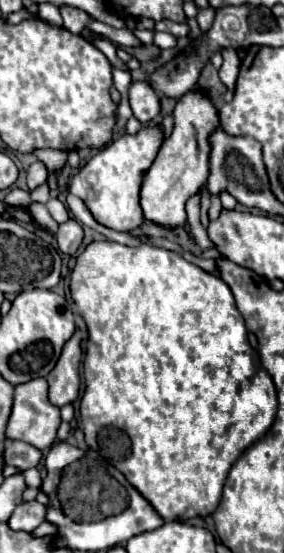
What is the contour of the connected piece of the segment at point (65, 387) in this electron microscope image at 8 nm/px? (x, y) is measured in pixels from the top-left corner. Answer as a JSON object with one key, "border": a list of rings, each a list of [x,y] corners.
{"border":[[[76,332],[64,346],[60,360],[56,362],[56,368],[48,374],[48,400],[50,404],[62,408],[66,404],[72,404],[78,398],[80,392],[80,360],[82,360],[82,348],[80,348],[80,332]]]}

